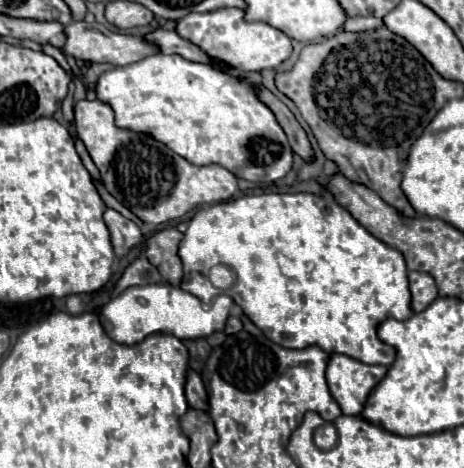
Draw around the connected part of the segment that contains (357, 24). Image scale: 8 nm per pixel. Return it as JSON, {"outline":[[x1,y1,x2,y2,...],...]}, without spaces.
{"outline":[[350,17,344,23,344,31,374,31,382,25,382,21,378,17]]}

